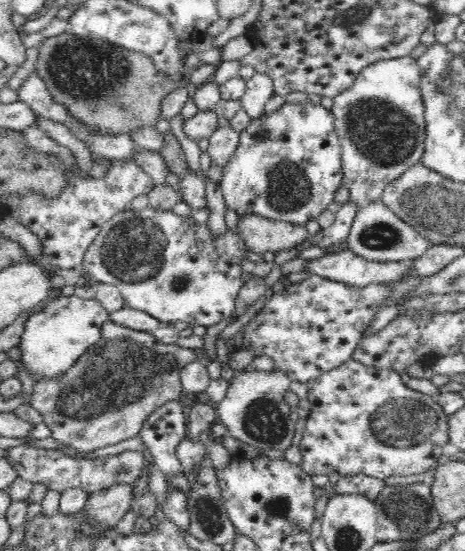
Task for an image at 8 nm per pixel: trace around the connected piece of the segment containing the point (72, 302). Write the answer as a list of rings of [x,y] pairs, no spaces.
[[[55,296],[26,319],[18,345],[22,355],[20,361],[31,371],[36,382],[39,379],[59,379],[87,349],[100,341],[101,327],[109,320],[109,311],[96,297]]]

